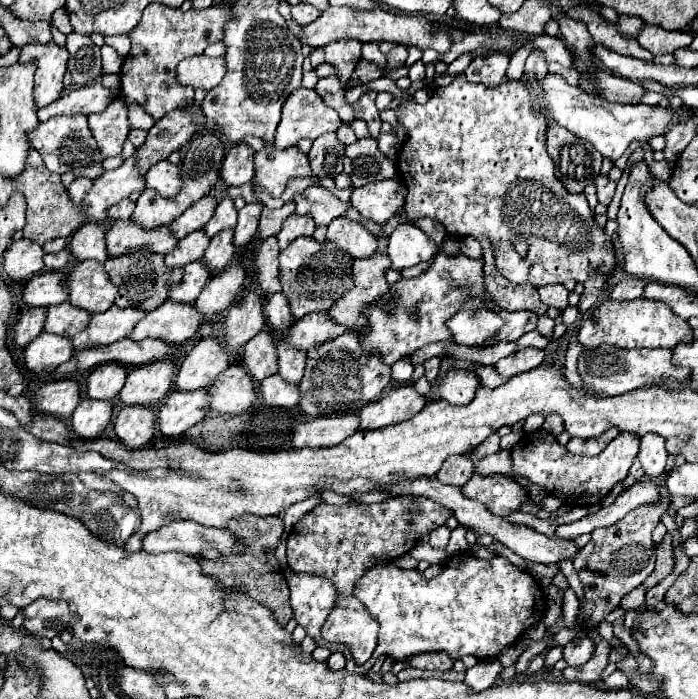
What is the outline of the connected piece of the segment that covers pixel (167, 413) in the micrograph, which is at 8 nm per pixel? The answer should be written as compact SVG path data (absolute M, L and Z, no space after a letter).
M206 389L192 393L170 393L164 407L158 413L158 427L166 437L178 437L192 425L202 421L210 411L210 399Z

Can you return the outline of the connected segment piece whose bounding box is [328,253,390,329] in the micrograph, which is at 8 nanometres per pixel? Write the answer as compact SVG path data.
M372 255L366 259L356 259L352 265L352 287L328 309L330 319L344 327L360 329L366 325L362 309L368 303L380 301L388 291L384 271L390 267L386 255Z

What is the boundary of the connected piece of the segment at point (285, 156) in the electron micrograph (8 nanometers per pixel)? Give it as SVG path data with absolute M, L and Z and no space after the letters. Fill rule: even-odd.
M266 143L266 151L256 153L256 185L270 193L272 197L280 197L286 181L290 177L312 177L308 157L298 151L298 147L288 149L272 149L272 143Z

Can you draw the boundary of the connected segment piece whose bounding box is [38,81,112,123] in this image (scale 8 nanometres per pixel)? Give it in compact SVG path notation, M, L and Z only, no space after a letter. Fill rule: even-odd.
M100 81L80 87L74 91L64 93L56 103L38 109L38 119L40 123L46 123L54 115L90 115L90 113L100 113L108 107L112 101L112 95L106 87L102 87Z

